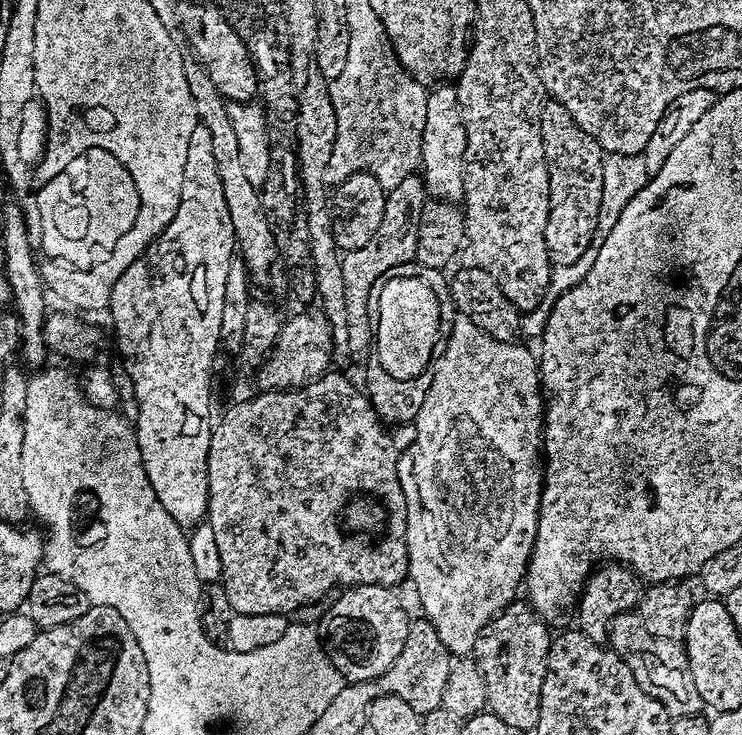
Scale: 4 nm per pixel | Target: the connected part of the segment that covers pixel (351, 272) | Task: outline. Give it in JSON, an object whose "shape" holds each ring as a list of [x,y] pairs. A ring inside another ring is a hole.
{"shape":[[[416,174],[406,177],[406,179],[403,179],[402,182],[398,184],[398,186],[389,189],[389,192],[386,196],[384,218],[379,228],[379,232],[375,234],[374,239],[367,245],[367,247],[358,248],[356,251],[348,251],[341,255],[340,262],[346,296],[348,295],[348,288],[352,288],[352,284],[360,284],[360,288],[371,288],[374,290],[375,286],[380,282],[380,280],[382,280],[384,276],[388,275],[389,272],[395,269],[398,265],[411,263],[415,259],[415,231],[409,227],[407,229],[404,225],[402,225],[402,223],[406,225],[406,223],[409,221],[407,208],[404,208],[404,204],[408,204],[409,206],[420,206],[424,203],[425,199],[426,189],[424,186],[424,181],[419,175]],[[400,188],[404,188],[404,192],[408,192],[408,200],[400,200],[400,196],[396,196],[396,192],[400,192]]]}

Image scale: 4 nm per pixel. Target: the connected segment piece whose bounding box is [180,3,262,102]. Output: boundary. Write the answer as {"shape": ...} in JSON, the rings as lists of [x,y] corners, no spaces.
{"shape":[[[192,4],[180,22],[180,29],[184,32],[184,40],[189,44],[191,55],[202,62],[206,74],[210,74],[214,86],[224,95],[225,100],[231,102],[252,102],[257,99],[256,91],[262,85],[261,77],[256,71],[256,64],[243,44],[241,38],[234,32],[220,12],[219,8],[208,4]]]}

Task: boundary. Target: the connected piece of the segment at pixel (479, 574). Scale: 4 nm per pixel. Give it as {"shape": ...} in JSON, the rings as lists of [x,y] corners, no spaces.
{"shape":[[[457,315],[456,321],[450,324],[450,331],[446,336],[446,343],[443,345],[442,351],[439,353],[438,359],[435,361],[436,369],[430,373],[430,390],[426,394],[426,398],[422,402],[422,410],[418,410],[414,421],[414,429],[416,428],[416,437],[412,440],[412,445],[406,448],[406,452],[412,455],[412,465],[407,465],[406,470],[401,471],[400,481],[402,482],[402,494],[405,498],[406,508],[406,546],[408,547],[408,574],[407,579],[412,580],[412,584],[416,587],[416,592],[420,595],[420,604],[424,607],[423,615],[434,626],[434,630],[438,630],[438,638],[445,644],[449,653],[453,657],[467,657],[469,653],[475,649],[478,642],[478,634],[482,634],[482,630],[490,623],[492,619],[507,604],[513,603],[517,599],[516,591],[521,591],[524,583],[524,577],[528,570],[528,559],[532,556],[532,547],[534,546],[534,538],[536,537],[536,523],[538,522],[538,510],[540,509],[540,490],[542,487],[542,385],[540,382],[540,365],[538,360],[530,356],[530,351],[520,342],[507,344],[501,340],[490,338],[487,332],[483,332],[478,326],[474,326],[474,322],[470,322],[470,318]]]}

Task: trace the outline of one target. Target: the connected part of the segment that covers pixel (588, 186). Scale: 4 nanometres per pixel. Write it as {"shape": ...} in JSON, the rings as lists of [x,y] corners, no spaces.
{"shape":[[[545,99],[540,119],[542,130],[542,150],[546,154],[548,181],[550,182],[550,210],[546,218],[546,250],[548,261],[553,266],[570,266],[570,262],[582,258],[582,253],[588,249],[594,230],[598,226],[598,210],[602,206],[602,166],[606,155],[599,142],[590,138],[578,122],[574,122],[574,114],[566,110],[554,99]]]}

